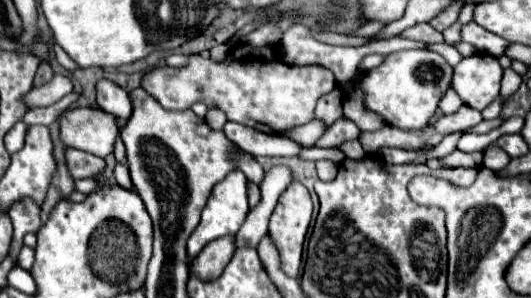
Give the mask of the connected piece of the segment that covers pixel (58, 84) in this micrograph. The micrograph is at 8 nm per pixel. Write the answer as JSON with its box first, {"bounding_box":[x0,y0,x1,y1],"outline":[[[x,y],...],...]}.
{"bounding_box":[22,75,72,109],"outline":[[[54,75],[46,85],[34,89],[34,91],[28,91],[24,97],[22,97],[22,103],[28,107],[28,109],[36,109],[36,107],[50,107],[54,103],[58,103],[64,95],[68,95],[72,91],[72,81],[70,77],[64,77],[64,75]]]}

